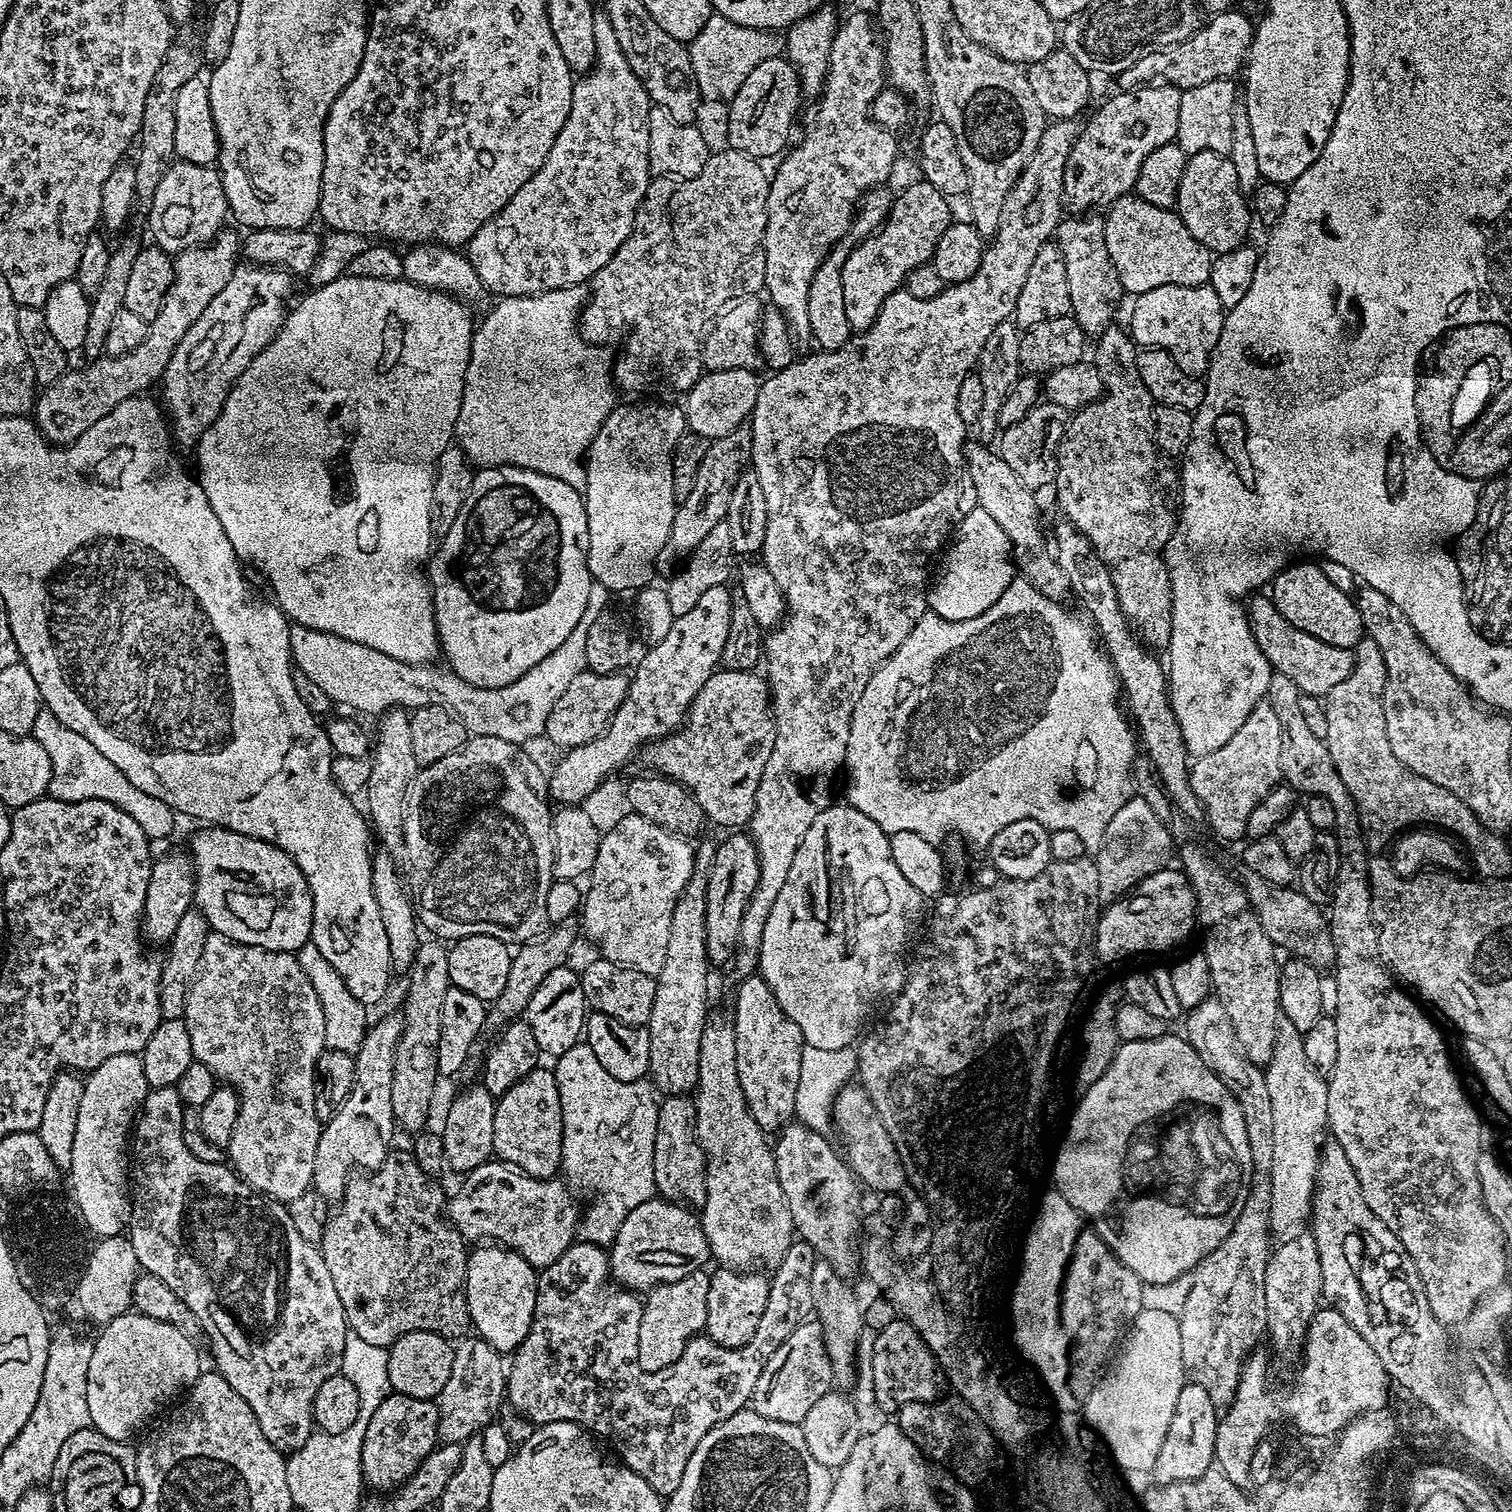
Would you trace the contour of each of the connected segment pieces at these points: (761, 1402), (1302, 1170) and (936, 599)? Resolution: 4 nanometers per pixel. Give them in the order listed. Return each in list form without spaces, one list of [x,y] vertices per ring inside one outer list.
[[[805,1322],[796,1327],[794,1334],[790,1334],[790,1338],[786,1338],[786,1342],[782,1342],[766,1362],[754,1385],[750,1408],[762,1414],[762,1418],[799,1425],[810,1406],[833,1388],[830,1358],[826,1354],[820,1325]]]
[[[1281,1016],[1278,1022],[1278,1030],[1274,1034],[1274,1054],[1270,1054],[1270,1062],[1264,1068],[1264,1077],[1274,1117],[1274,1166],[1270,1170],[1270,1226],[1273,1233],[1292,1234],[1303,1229],[1309,1223],[1312,1214],[1312,1195],[1316,1189],[1320,1146],[1326,1139],[1325,1132],[1328,1128],[1328,1082],[1318,1070],[1314,1070],[1314,1066],[1310,1066],[1310,1061],[1306,1059],[1303,1032],[1299,1032],[1291,1024],[1290,1018],[1285,1016]]]
[[[978,506],[972,508],[970,514],[960,519],[950,543],[943,549],[943,556],[944,561],[941,562],[937,572],[935,569],[930,580],[930,587],[926,592],[928,608],[934,616],[941,616],[947,620],[974,617],[984,612],[1014,579],[1014,564],[1010,559],[1010,545],[1006,534],[1002,534],[1002,526],[998,526],[998,522],[994,522],[994,518],[990,518],[990,514],[986,514],[986,510]]]

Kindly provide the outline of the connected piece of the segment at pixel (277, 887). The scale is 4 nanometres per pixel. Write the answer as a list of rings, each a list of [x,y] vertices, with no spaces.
[[[204,826],[201,827],[201,829],[201,832],[192,840],[190,859],[192,861],[194,879],[196,881],[194,904],[206,918],[209,929],[218,934],[222,934],[226,938],[230,938],[239,944],[249,944],[250,946],[258,946],[259,948],[265,948],[266,950],[274,950],[275,952],[291,952],[294,954],[303,946],[303,944],[309,943],[312,934],[312,895],[310,894],[308,883],[302,874],[302,870],[298,870],[298,866],[290,856],[283,852],[278,846],[267,844],[258,838],[250,838],[249,836],[243,836],[237,832],[231,832],[225,828],[217,828],[215,826]]]

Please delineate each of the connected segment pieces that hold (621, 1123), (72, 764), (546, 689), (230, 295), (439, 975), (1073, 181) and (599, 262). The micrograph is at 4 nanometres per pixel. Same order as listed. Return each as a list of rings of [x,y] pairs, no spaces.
[[[586,1042],[576,1044],[570,1050],[566,1050],[566,1054],[555,1057],[554,1071],[558,1082],[558,1098],[562,1102],[562,1158],[560,1159],[562,1176],[569,1189],[575,1190],[581,1197],[584,1195],[588,1199],[588,1205],[585,1208],[583,1205],[578,1216],[578,1236],[585,1244],[608,1246],[618,1234],[618,1226],[622,1226],[626,1214],[630,1214],[634,1206],[642,1206],[642,1202],[653,1199],[657,1195],[654,1186],[654,1134],[658,1130],[658,1110],[660,1109],[658,1096],[647,1079],[618,1082],[618,1078],[614,1078],[614,1074],[607,1072],[602,1067],[602,1062],[598,1062],[598,1058],[594,1058],[594,1050],[590,1050]]]
[[[41,710],[30,735],[40,743],[42,750],[46,750],[46,758],[50,758],[52,777],[48,782],[47,795],[51,799],[66,802],[110,802],[118,806],[118,810],[126,810],[126,814],[130,814],[130,818],[134,818],[134,822],[142,826],[149,841],[164,840],[171,834],[172,827],[178,821],[177,813],[166,806],[166,802],[150,798],[150,794],[142,794],[142,790],[138,790],[138,786],[134,786],[134,782],[130,782],[130,778],[126,778],[126,774],[122,774],[122,770],[118,770],[118,766],[114,766],[110,758],[102,758],[102,754],[98,754],[98,750],[94,750],[94,746],[90,746],[90,742],[86,742],[82,734],[74,734],[70,726],[62,726],[62,722],[58,722],[52,712]]]
[[[591,611],[584,612],[582,618],[578,618],[578,626],[574,626],[574,630],[570,630],[566,642],[562,642],[562,646],[558,646],[558,650],[546,654],[546,658],[542,658],[542,662],[538,662],[538,666],[530,666],[530,670],[526,670],[526,674],[522,674],[522,678],[518,678],[518,682],[510,682],[510,686],[479,688],[453,675],[450,680],[452,683],[452,701],[447,701],[446,704],[448,711],[453,712],[458,717],[462,726],[472,736],[502,738],[502,742],[521,746],[527,745],[527,740],[532,740],[535,736],[543,737],[546,718],[550,718],[550,710],[554,710],[554,702],[558,702],[558,698],[562,698],[562,693],[566,690],[566,686],[570,686],[570,681],[573,678],[578,678],[578,674],[585,671],[586,630],[590,630],[593,619],[594,616]]]
[[[251,262],[237,263],[230,282],[226,282],[224,289],[214,298],[214,302],[206,306],[202,318],[198,318],[198,322],[190,326],[182,342],[178,342],[162,377],[162,408],[170,421],[170,431],[179,447],[181,444],[188,450],[195,449],[200,436],[206,434],[209,426],[220,417],[220,411],[223,410],[226,398],[238,382],[238,378],[246,374],[250,362],[254,362],[254,358],[258,358],[258,354],[262,354],[264,347],[278,334],[290,308],[288,295],[292,292],[292,283],[293,277],[285,272],[283,267],[257,266]]]
[[[428,938],[418,946],[414,962],[406,973],[408,993],[404,996],[404,1029],[398,1038],[398,1048],[394,1054],[394,1082],[390,1086],[390,1098],[394,1102],[397,1125],[408,1134],[415,1134],[425,1127],[428,1107],[436,1092],[438,1081],[438,1038],[442,1034],[442,998],[452,982],[449,949],[439,939]]]
[[[1153,84],[1129,92],[1117,91],[1116,96],[1110,97],[1089,118],[1088,125],[1079,129],[1064,171],[1064,200],[1069,213],[1084,214],[1089,210],[1103,209],[1113,204],[1118,197],[1127,196],[1135,189],[1138,170],[1142,170],[1142,162],[1146,162],[1150,150],[1175,141],[1178,134],[1178,109],[1182,107],[1180,93],[1181,89],[1169,84]]]
[[[603,10],[594,14],[594,46],[596,65],[573,83],[570,114],[546,162],[538,174],[502,206],[497,216],[468,240],[466,255],[470,266],[480,279],[480,288],[489,288],[493,297],[537,296],[539,292],[587,285],[592,276],[618,254],[622,242],[632,233],[636,211],[653,179],[648,119],[654,105],[638,74],[630,68],[626,54],[622,54],[618,34],[614,34],[614,26]]]

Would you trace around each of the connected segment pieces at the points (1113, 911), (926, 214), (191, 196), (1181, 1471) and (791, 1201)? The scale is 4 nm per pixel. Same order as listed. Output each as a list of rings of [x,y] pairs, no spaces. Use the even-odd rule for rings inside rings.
[[[1169,866],[1150,874],[1126,896],[1111,901],[1096,922],[1094,952],[1104,960],[1116,960],[1127,952],[1164,954],[1167,948],[1180,944],[1192,932],[1196,911],[1196,895],[1183,871]]]
[[[917,179],[917,184],[910,185],[901,196],[899,193],[893,199],[890,214],[880,231],[874,236],[866,237],[845,255],[842,266],[842,303],[846,306],[846,322],[850,322],[853,333],[864,332],[876,321],[882,310],[882,302],[886,302],[890,294],[901,291],[910,270],[931,261],[934,246],[938,246],[938,238],[942,238],[942,234],[954,220],[952,208],[948,204],[951,204],[949,197],[934,190],[934,186],[930,186],[924,179]]]
[[[182,160],[174,162],[162,176],[146,223],[156,239],[153,240],[155,247],[171,253],[172,244],[177,244],[180,250],[211,244],[225,227],[224,219],[227,221],[229,216],[228,199],[219,171],[206,164]]]
[[[1191,1382],[1185,1383],[1182,1394],[1178,1394],[1178,1406],[1174,1406],[1174,1418],[1170,1420],[1170,1430],[1166,1432],[1166,1442],[1162,1444],[1162,1450],[1158,1452],[1158,1458],[1152,1469],[1153,1477],[1159,1483],[1169,1484],[1170,1482],[1186,1482],[1206,1474],[1206,1470],[1213,1467],[1216,1459],[1214,1442],[1216,1441],[1216,1425],[1218,1423],[1218,1409],[1210,1400],[1206,1390]]]
[[[786,1123],[776,1138],[776,1173],[790,1210],[795,1235],[809,1244],[813,1253],[839,1276],[852,1278],[862,1268],[860,1219],[864,1216],[860,1188],[852,1177],[853,1169],[839,1151],[836,1153],[832,1149],[827,1135],[802,1123]]]

